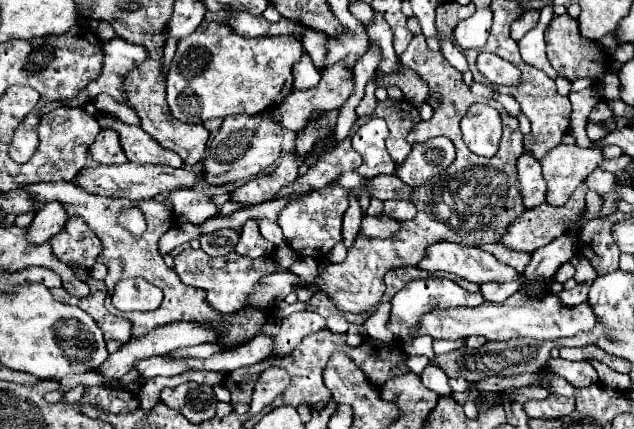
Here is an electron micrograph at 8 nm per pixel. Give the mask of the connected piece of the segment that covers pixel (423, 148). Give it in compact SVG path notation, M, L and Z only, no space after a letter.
M431 137L415 143L403 165L397 165L395 175L411 187L421 187L433 175L439 175L455 159L455 145L447 137Z

